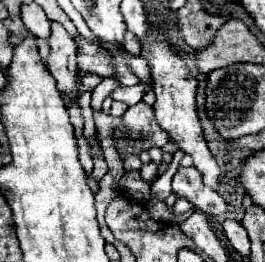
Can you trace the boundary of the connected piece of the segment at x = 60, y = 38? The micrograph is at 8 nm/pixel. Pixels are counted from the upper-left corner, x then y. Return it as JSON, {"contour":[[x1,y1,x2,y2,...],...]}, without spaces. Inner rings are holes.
{"contour":[[53,22,51,36,47,42,51,46,51,52,49,52,49,58,45,60,45,66,53,74,53,78,57,80,57,90,71,100,79,98,81,84,77,78,79,68,75,62,77,48,75,48,73,38,67,34,67,30,61,24]]}

